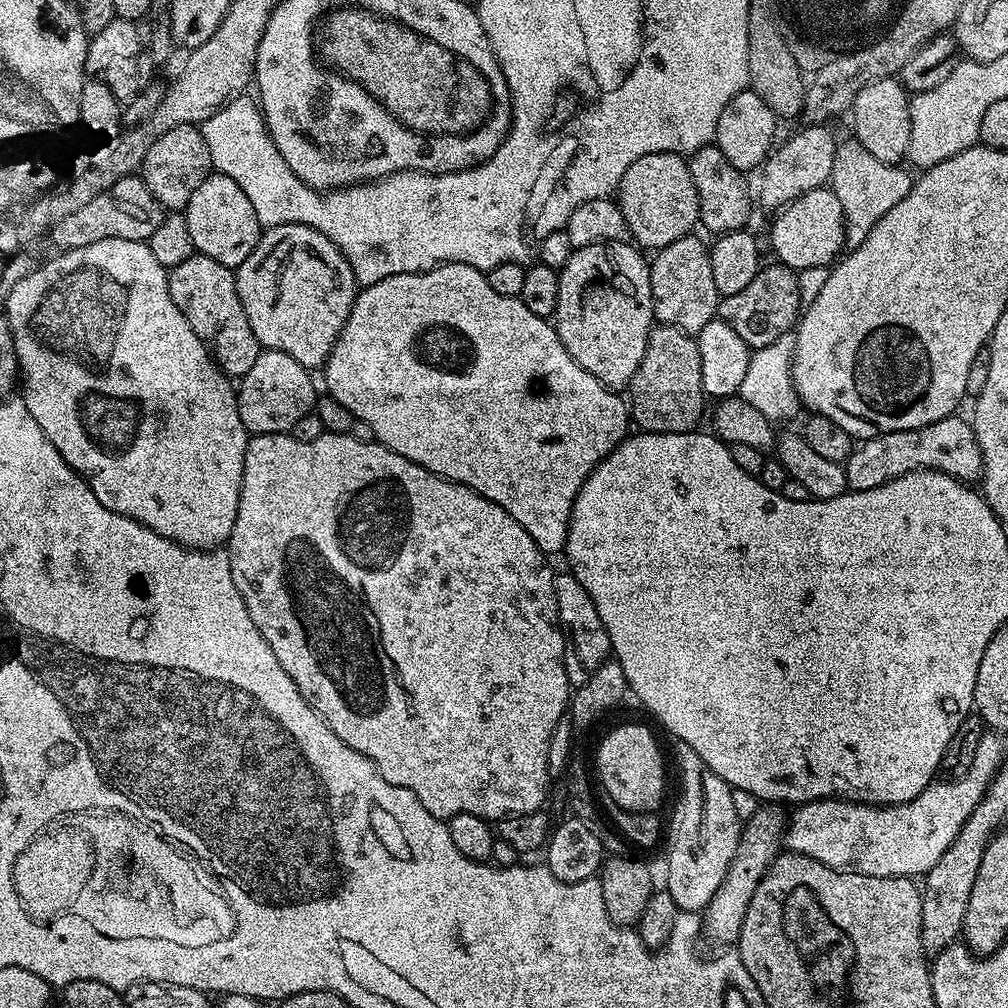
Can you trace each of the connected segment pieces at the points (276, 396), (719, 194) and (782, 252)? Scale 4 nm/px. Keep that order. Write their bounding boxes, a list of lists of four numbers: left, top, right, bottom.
[[236,351,318,436],[687,143,754,234],[772,187,845,268]]

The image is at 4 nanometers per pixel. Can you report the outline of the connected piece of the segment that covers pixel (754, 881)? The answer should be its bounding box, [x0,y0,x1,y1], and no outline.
[702,806,786,945]

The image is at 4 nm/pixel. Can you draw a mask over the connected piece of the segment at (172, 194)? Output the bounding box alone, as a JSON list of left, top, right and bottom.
[142,124,213,210]

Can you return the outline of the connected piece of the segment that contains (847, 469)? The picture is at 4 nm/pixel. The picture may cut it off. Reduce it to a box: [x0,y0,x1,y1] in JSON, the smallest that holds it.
[843,414,984,492]

